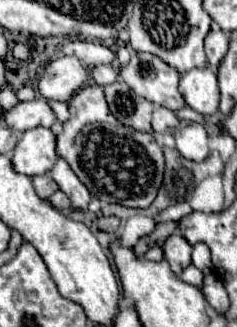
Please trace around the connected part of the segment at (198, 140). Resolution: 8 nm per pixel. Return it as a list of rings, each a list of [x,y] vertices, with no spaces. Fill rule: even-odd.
[[[180,121],[174,137],[182,157],[190,161],[204,161],[208,157],[208,133],[200,123]]]

